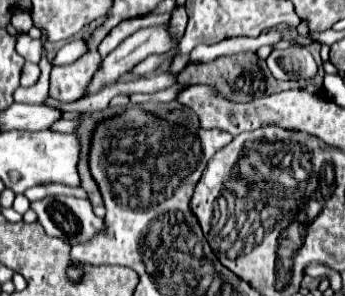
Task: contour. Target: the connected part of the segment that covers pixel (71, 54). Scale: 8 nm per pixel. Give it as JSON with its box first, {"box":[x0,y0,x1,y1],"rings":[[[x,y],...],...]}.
{"box":[52,39,87,65],"rings":[[[83,39],[65,44],[57,53],[52,65],[65,65],[71,63],[82,55],[82,48],[87,47]]]}

